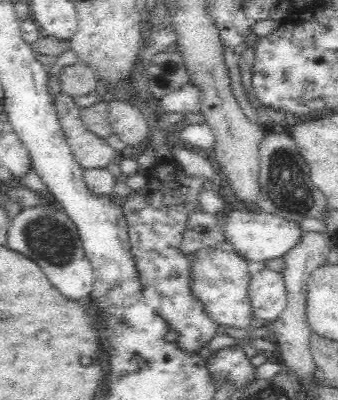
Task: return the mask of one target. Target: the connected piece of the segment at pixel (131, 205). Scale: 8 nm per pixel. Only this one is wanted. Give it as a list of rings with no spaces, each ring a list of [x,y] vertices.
[[[172,159],[156,163],[147,178],[145,188],[137,190],[133,197],[121,203],[128,223],[130,254],[141,277],[147,305],[168,325],[169,330],[177,333],[176,349],[187,355],[198,355],[215,337],[219,325],[204,314],[202,304],[188,290],[188,259],[178,252],[176,245],[184,230],[187,213],[200,207],[199,191],[205,179],[189,177]]]

